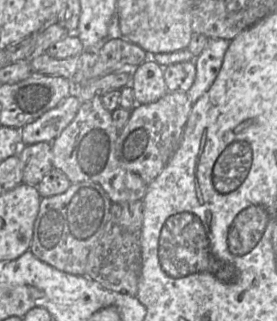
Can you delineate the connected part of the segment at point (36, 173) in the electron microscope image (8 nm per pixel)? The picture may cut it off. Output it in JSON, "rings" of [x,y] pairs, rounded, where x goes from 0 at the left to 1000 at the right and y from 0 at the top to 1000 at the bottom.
{"rings":[[[181,442],[79,452],[65,483],[79,505],[79,561],[90,573],[134,579],[191,526],[188,445]]]}

